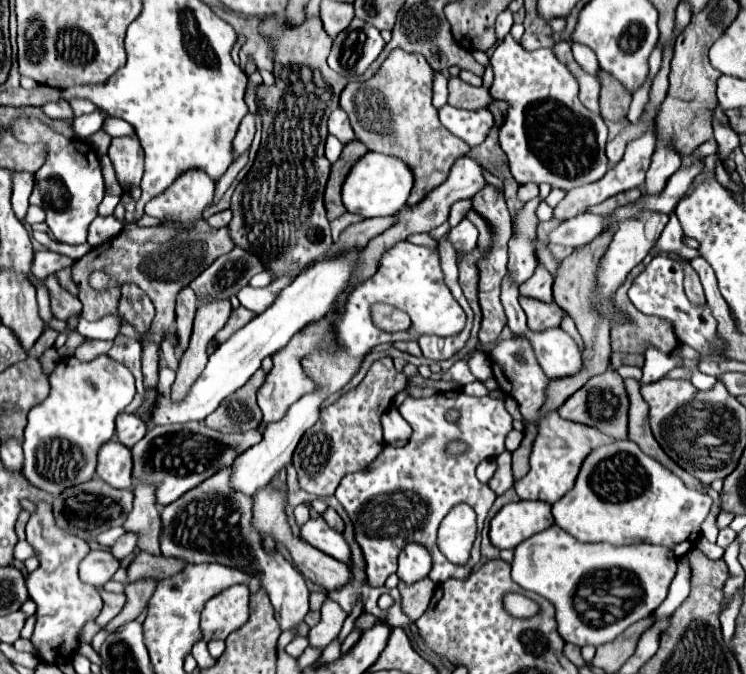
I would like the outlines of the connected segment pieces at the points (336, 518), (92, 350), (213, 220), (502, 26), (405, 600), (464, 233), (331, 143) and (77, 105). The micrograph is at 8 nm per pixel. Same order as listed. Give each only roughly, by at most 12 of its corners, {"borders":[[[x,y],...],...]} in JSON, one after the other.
{"borders":[[[332,507],[322,513],[332,529],[344,531],[340,515]],[[86,339],[76,347],[80,361],[108,353],[112,341]],[[230,209],[206,219],[210,227],[226,227],[232,219]],[[510,9],[502,11],[496,19],[496,35],[504,39],[514,23]],[[430,579],[398,585],[402,611],[412,623],[426,611]],[[468,219],[450,229],[458,253],[472,251],[478,231]],[[328,135],[324,155],[330,163],[340,157],[342,145],[336,137]],[[72,99],[74,115],[92,113],[96,107],[88,99]]]}

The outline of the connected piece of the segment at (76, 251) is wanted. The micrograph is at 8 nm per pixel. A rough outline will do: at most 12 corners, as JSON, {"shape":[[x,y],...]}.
{"shape":[[58,243],[56,253],[66,253],[72,259],[82,259],[92,247]]}

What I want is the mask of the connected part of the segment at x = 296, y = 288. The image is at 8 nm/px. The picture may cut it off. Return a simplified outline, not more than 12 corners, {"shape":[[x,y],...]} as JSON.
{"shape":[[354,257],[320,261],[232,333],[180,403],[161,354],[154,425],[202,421],[324,317]]}

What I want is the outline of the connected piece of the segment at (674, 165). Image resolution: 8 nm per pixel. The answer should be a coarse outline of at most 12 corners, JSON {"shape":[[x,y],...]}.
{"shape":[[658,143],[644,195],[664,191],[668,177],[680,167],[670,143]]}

